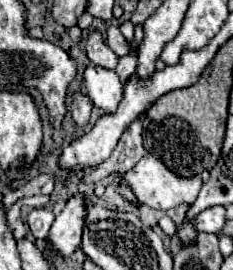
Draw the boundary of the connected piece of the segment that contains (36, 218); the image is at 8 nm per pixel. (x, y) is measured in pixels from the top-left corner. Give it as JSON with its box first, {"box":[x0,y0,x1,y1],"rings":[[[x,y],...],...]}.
{"box":[28,207,54,241],"rings":[[[40,207],[40,209],[32,209],[28,215],[28,227],[32,231],[32,235],[40,241],[48,241],[48,231],[54,223],[54,213],[48,207]]]}

